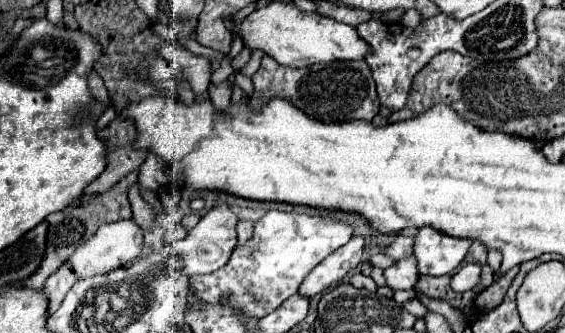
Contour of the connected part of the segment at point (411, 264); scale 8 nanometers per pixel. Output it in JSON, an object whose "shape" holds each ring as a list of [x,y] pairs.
{"shape":[[[415,255],[399,259],[397,263],[393,263],[391,267],[385,269],[385,279],[387,285],[395,291],[395,289],[413,289],[415,283],[419,281],[419,269],[417,269],[417,261]]]}

